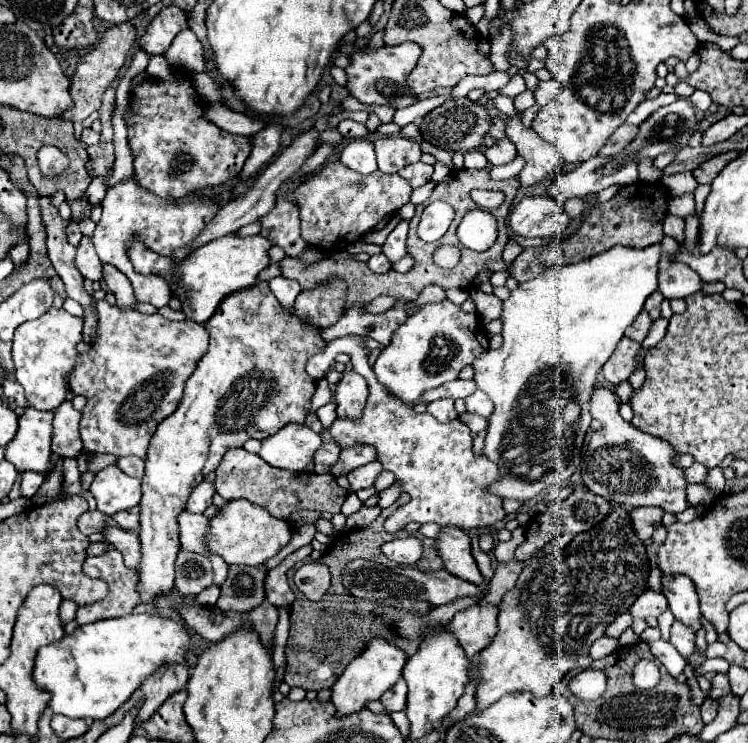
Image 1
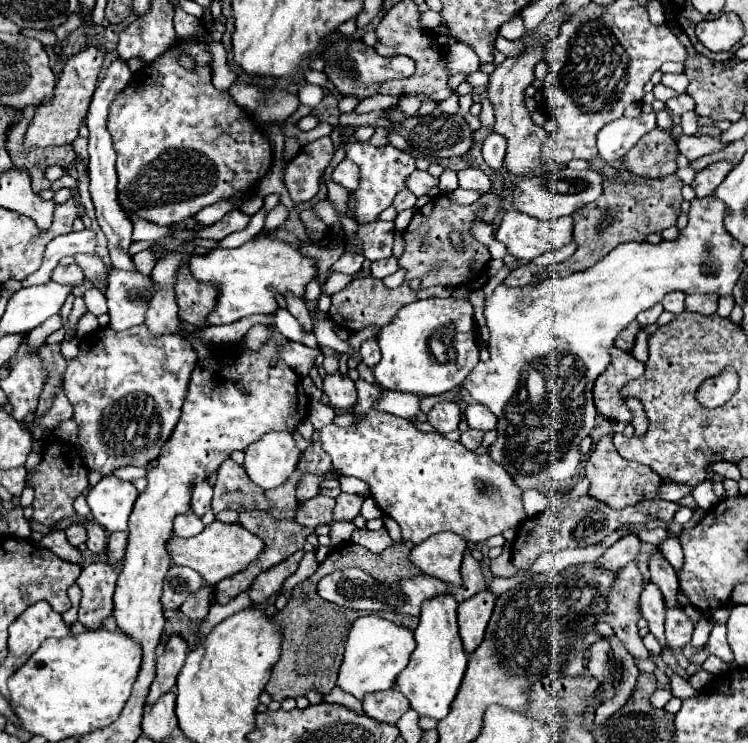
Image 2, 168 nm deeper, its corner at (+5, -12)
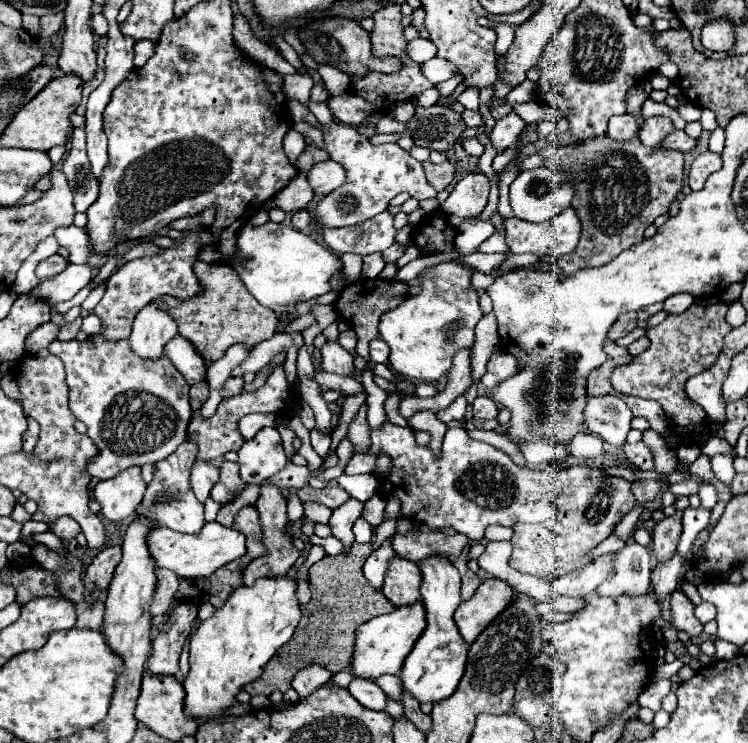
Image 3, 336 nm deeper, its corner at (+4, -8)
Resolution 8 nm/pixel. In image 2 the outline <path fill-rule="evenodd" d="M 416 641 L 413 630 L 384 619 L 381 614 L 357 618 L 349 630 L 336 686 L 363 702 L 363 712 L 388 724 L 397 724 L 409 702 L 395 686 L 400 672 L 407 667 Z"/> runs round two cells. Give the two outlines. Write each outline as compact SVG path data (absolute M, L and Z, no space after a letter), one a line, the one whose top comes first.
M379 613L359 617L349 630L336 686L361 701L368 693L387 691L395 686L397 677L407 667L415 647L413 630L390 622Z
M394 686L387 691L368 693L363 697L363 712L377 720L388 724L397 724L399 718L409 708L409 702L402 692Z

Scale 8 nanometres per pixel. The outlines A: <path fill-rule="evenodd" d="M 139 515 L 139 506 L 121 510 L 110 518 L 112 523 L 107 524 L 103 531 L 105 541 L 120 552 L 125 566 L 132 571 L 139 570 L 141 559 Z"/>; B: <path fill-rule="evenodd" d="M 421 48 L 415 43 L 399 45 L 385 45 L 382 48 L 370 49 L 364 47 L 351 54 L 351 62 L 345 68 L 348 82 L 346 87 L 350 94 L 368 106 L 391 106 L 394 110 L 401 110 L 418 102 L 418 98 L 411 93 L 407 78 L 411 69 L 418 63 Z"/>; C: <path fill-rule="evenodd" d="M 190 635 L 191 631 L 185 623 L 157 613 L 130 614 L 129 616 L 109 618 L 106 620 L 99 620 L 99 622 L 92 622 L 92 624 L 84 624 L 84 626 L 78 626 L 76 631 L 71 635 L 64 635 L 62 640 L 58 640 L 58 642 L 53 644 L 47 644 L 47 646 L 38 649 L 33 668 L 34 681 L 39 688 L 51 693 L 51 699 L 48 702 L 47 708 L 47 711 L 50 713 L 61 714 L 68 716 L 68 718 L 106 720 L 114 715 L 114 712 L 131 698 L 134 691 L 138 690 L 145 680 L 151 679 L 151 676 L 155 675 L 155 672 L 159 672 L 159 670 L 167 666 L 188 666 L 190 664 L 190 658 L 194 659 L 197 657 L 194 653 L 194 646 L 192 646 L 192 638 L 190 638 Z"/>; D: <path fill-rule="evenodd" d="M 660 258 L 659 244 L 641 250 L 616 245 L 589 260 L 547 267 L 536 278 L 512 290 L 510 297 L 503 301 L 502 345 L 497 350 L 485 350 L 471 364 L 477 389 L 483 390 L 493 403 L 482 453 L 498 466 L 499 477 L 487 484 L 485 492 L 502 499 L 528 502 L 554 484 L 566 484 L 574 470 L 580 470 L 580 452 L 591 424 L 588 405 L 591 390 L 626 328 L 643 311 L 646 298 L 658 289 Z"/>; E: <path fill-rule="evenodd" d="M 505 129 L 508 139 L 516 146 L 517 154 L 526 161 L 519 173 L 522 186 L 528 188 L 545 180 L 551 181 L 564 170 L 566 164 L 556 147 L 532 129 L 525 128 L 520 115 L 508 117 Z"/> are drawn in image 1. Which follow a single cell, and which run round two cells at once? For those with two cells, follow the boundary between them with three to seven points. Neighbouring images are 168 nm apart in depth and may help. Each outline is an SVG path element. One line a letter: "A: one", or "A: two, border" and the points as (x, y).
A: two, border (111, 523), (124, 529), (138, 531)
B: one
C: one
D: one
E: one

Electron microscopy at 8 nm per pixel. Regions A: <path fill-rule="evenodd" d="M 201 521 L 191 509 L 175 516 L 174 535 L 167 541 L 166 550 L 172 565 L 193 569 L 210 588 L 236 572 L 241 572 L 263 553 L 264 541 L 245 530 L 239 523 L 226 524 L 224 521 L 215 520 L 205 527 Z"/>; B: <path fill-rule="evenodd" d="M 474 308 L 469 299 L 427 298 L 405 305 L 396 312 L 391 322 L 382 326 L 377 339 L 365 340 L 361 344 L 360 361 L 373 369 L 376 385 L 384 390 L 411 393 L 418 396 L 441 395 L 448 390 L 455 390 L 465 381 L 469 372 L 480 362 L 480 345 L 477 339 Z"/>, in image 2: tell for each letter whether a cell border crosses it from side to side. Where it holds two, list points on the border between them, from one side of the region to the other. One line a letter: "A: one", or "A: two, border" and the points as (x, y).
A: two, border (205, 528), (190, 537), (174, 535)
B: two, border (377, 339), (381, 356), (374, 368)

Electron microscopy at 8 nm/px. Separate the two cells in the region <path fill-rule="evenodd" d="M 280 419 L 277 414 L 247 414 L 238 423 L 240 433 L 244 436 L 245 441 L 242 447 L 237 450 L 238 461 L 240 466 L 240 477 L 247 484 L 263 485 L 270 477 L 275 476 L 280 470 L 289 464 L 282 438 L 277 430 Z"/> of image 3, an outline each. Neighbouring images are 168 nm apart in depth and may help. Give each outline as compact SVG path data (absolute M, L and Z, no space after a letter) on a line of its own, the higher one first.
M252 413L244 416L240 420L240 423L238 423L238 426L240 433L242 433L245 441L247 441L252 439L253 436L256 436L256 433L262 430L262 428L277 427L279 423L280 419L277 417L277 414Z
M264 427L237 450L240 477L247 484L263 485L289 464L276 427Z

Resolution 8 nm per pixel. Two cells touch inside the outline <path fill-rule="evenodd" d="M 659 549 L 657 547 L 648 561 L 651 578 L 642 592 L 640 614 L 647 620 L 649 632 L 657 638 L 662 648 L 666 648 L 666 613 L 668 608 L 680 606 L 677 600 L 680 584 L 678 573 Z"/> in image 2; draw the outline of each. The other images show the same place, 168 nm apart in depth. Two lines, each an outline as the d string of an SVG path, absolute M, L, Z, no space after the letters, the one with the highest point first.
M657 547L657 550L653 552L653 556L648 561L651 572L650 582L659 586L668 608L680 606L677 600L677 592L680 589L678 573L659 549Z
M648 582L642 592L642 607L640 614L647 620L648 629L659 641L662 648L668 647L666 644L664 623L668 606L658 585Z

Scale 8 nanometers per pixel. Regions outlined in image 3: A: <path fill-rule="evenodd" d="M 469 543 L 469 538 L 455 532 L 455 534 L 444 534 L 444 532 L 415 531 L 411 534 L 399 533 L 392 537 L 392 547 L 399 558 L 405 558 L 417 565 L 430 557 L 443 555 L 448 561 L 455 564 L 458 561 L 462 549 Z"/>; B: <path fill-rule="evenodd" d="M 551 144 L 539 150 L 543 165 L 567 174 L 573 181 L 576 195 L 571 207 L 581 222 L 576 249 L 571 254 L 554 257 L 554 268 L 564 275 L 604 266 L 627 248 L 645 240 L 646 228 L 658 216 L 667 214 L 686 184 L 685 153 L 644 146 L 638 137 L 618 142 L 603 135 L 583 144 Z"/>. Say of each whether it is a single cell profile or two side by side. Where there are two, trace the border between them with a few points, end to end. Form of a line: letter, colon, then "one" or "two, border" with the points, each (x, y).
A: one
B: one

